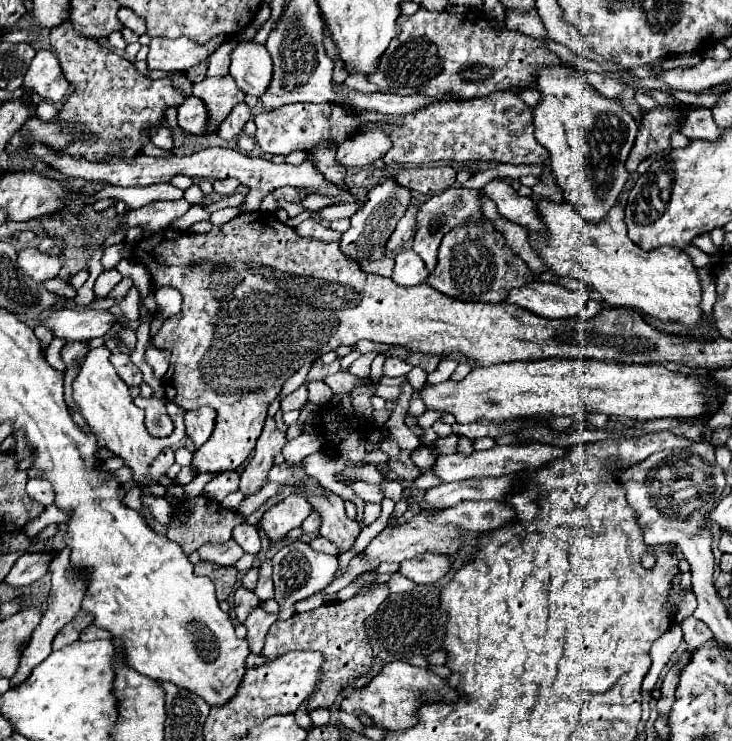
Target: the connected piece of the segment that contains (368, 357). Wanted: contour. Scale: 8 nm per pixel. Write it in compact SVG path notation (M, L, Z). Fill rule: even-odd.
M371 351L371 353L361 355L357 361L353 361L353 365L349 367L349 373L359 375L359 377L367 377L369 375L369 369L371 369L371 363L373 363L375 357L377 357L377 351Z

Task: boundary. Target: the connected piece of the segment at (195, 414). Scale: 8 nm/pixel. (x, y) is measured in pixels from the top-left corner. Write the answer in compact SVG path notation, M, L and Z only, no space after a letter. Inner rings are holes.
M199 407L185 413L187 435L193 439L195 449L199 449L213 433L215 427L215 411L211 407Z

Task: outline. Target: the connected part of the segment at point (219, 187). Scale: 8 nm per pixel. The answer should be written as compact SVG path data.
M223 179L223 181L213 181L213 189L219 195L231 195L237 189L239 181L237 179Z

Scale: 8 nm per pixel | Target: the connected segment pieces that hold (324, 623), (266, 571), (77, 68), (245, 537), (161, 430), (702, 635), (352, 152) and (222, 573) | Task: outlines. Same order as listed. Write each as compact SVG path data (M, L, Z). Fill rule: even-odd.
M387 585L377 587L375 591L363 595L363 597L351 597L347 601L333 601L325 603L313 611L307 613L295 613L287 621L275 621L265 637L265 645L261 651L261 657L265 663L275 661L277 657L289 653L289 651L317 651L323 655L319 685L315 687L315 693L309 695L309 711L317 707L329 709L339 691L355 681L363 671L367 671L373 663L373 653L367 641L367 635L363 631L365 619L377 611L377 607L383 603L383 599L389 595Z
M265 559L261 563L261 571L259 571L259 581L257 581L257 587L255 587L255 595L261 599L261 601L267 601L267 599L273 599L273 579L271 579L271 561Z
M71 17L57 25L57 29L51 29L49 39L63 67L63 75L71 83L71 93L53 121L43 121L37 115L25 121L13 135L13 141L9 141L9 149L5 149L9 157L21 157L17 149L25 145L25 137L45 141L47 145L53 145L53 149L65 149L65 153L77 153L77 157L89 157L89 161L137 157L141 155L143 145L151 141L151 129L163 127L165 111L169 107L179 107L185 101L183 93L173 85L173 75L179 75L179 71L173 71L163 79L149 79L141 75L131 61L109 51L101 41L81 37Z
M243 521L241 525L237 525L233 529L233 539L247 551L247 553L257 553L261 549L261 541L259 541L259 535L257 535L257 529L255 525Z
M159 387L151 399L143 397L135 399L135 405L145 411L145 427L153 437L167 437L173 433L173 421L165 411L163 397L165 397L163 387Z
M693 615L685 617L679 625L681 625L681 629L683 629L683 641L685 641L685 647L687 647L689 651L701 647L705 641L711 639L709 627L707 627L703 621L697 621Z
M367 131L339 145L337 163L343 167L359 167L377 161L391 147L391 139L383 131Z
M199 563L197 567L199 575L207 575L215 587L217 587L217 599L223 601L231 595L233 585L235 585L235 577L237 577L237 569L235 567L221 567L221 565L213 565L213 563Z

